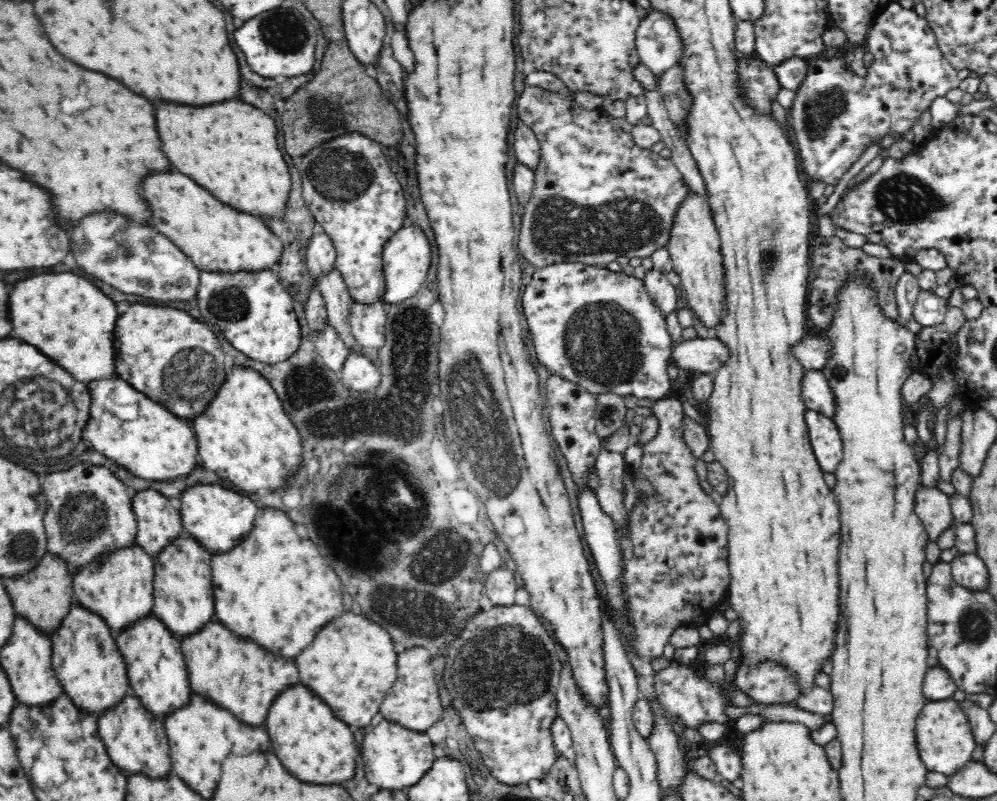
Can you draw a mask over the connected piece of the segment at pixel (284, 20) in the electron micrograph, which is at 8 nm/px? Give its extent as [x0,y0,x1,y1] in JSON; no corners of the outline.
[234,8,316,78]

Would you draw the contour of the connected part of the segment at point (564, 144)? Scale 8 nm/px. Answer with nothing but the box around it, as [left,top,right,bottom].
[516,85,690,269]

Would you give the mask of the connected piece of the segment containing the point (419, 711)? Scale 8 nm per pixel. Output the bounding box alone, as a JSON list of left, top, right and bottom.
[380,648,442,732]

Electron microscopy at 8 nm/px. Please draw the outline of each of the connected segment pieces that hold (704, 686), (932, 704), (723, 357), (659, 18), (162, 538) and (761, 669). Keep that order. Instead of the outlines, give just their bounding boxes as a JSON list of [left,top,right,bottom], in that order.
[[654,662,730,728],[915,697,977,774],[671,336,732,375],[635,8,684,79],[132,489,185,558],[735,663,798,704]]

